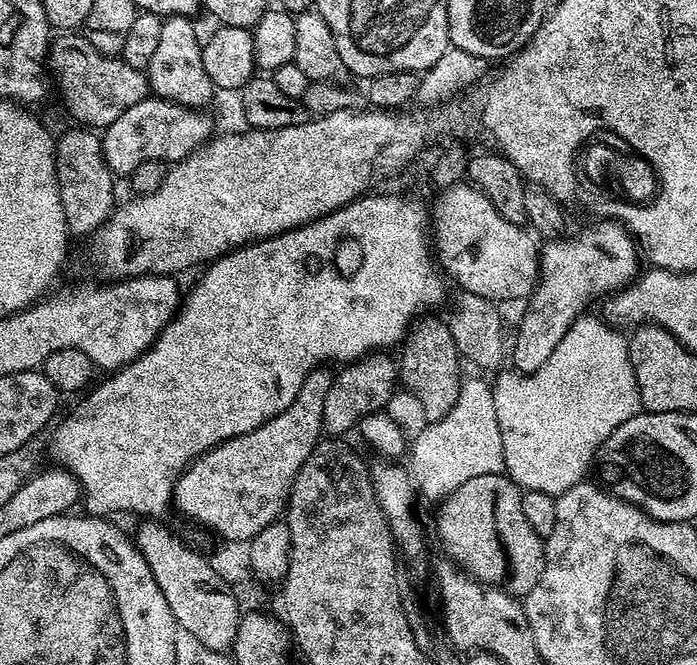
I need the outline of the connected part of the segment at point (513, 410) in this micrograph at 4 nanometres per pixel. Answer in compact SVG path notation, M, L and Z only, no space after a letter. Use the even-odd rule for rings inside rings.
M580 315L574 321L553 354L538 370L528 375L515 370L501 371L501 376L492 384L498 430L502 430L504 472L525 492L538 490L557 497L570 490L570 486L581 483L593 467L602 442L606 442L622 422L630 422L630 418L642 411L625 333L605 324L599 315L590 315Z

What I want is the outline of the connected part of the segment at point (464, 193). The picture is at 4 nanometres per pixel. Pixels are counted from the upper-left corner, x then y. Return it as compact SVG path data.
M457 182L451 186L445 187L444 192L436 200L436 205L433 203L430 208L430 232L434 237L434 256L438 261L439 267L443 269L449 277L453 276L454 279L460 283L459 287L463 291L469 292L470 294L478 294L478 298L486 298L493 302L501 302L500 300L520 300L523 301L528 298L532 291L535 289L537 280L540 274L540 251L541 249L536 246L537 237L533 235L527 227L519 224L511 224L506 222L506 218L502 218L502 214L498 214L498 210L494 210L494 206L488 198L480 193L480 189L473 186L468 182Z

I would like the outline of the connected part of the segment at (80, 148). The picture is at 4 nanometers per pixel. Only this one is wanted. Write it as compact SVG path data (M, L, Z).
M73 128L56 140L56 181L59 184L59 198L62 201L62 210L66 216L69 233L73 236L89 237L101 227L108 219L112 209L116 206L114 201L114 174L105 164L102 157L101 137L86 128Z

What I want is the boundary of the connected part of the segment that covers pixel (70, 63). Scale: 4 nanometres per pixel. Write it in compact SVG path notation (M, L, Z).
M60 34L51 41L46 68L56 79L56 88L68 107L68 112L80 126L103 130L115 122L130 106L150 95L147 75L130 66L120 56L107 56L90 46L87 35Z

